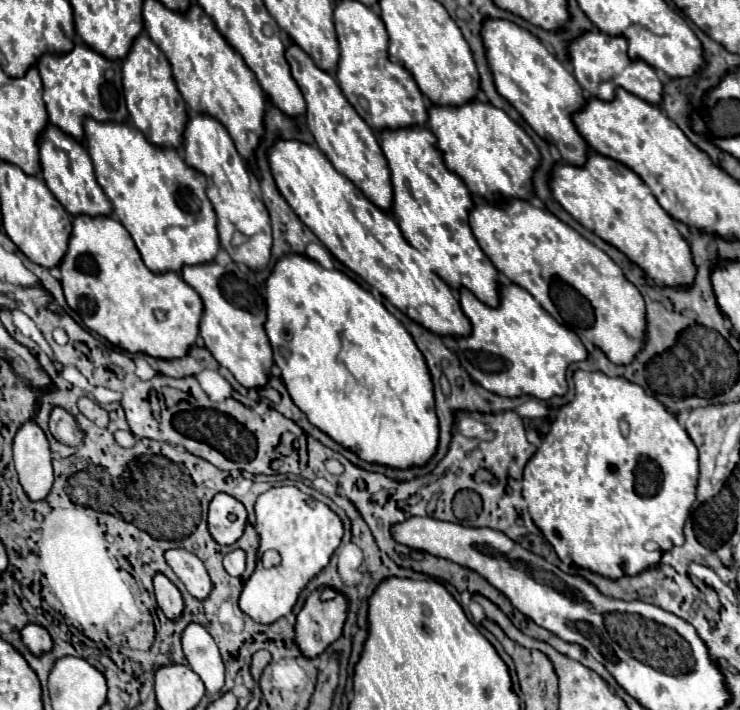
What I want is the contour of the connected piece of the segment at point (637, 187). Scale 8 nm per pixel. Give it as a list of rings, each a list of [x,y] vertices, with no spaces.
[[[590,152],[584,166],[558,164],[552,176],[552,194],[558,204],[584,228],[612,244],[638,264],[648,278],[666,288],[688,290],[696,278],[696,266],[688,242],[682,238],[674,220],[658,204],[648,186],[624,164],[602,154]]]

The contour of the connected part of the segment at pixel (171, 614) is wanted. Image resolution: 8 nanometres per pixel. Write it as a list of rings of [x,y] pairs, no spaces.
[[[160,572],[154,576],[152,582],[154,582],[154,592],[156,592],[158,606],[162,608],[162,612],[170,620],[176,620],[182,614],[182,610],[184,610],[184,602],[182,602],[180,590]]]

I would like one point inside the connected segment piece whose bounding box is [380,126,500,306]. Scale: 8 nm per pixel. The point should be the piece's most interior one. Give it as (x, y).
(431, 205)

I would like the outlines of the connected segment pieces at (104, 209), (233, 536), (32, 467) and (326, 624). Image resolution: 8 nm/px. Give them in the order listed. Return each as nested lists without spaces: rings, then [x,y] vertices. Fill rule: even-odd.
[[[52,124],[40,136],[40,164],[42,164],[42,178],[44,178],[46,186],[72,216],[76,216],[76,214],[110,216],[112,202],[106,198],[104,190],[100,188],[100,184],[94,176],[92,160],[90,160],[86,148]]]
[[[216,494],[212,498],[208,510],[208,532],[218,544],[222,546],[234,544],[242,536],[244,524],[246,508],[242,506],[242,502],[228,494]]]
[[[30,418],[14,436],[14,464],[20,484],[30,500],[44,500],[52,488],[54,474],[50,458],[46,434]]]
[[[316,590],[306,598],[294,626],[296,644],[306,658],[316,658],[326,650],[326,646],[340,638],[346,610],[348,602],[342,594],[338,594],[334,600],[322,602],[320,590]]]

